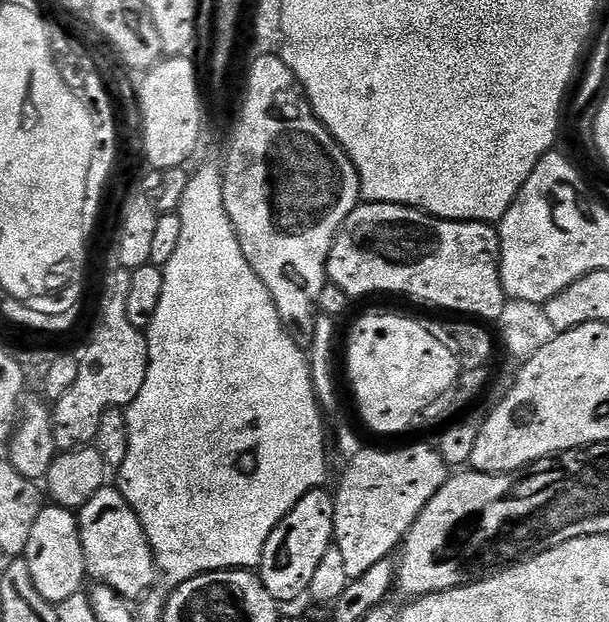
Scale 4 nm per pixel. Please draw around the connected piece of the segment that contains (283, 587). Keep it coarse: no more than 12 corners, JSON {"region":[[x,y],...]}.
{"region":[[308,491],[268,535],[260,576],[305,598],[334,539],[334,493]]}

